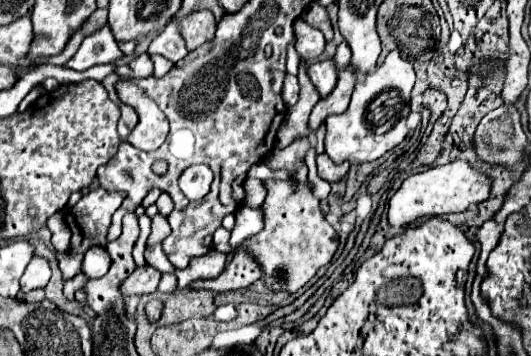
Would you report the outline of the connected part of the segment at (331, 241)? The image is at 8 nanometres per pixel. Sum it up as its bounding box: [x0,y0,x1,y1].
[242,137,338,293]

